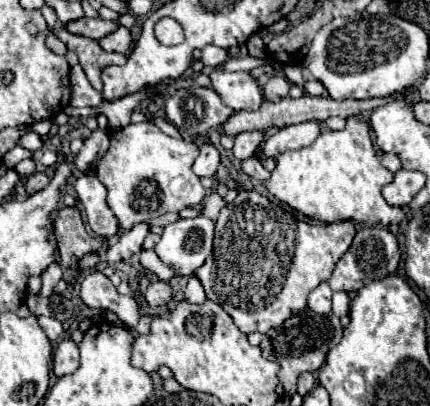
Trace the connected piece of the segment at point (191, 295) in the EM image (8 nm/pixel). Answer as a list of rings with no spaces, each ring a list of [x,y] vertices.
[[[196,276],[188,278],[188,286],[186,286],[184,294],[186,294],[186,300],[192,304],[204,304],[204,300],[206,300],[206,292]]]

